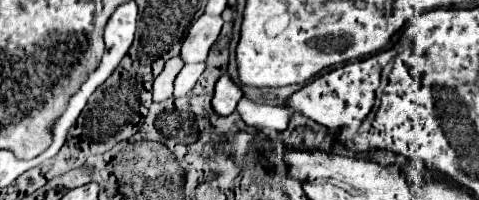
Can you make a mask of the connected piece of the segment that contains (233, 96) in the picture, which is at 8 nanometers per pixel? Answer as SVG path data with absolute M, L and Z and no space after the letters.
M223 75L215 85L215 95L211 103L219 115L231 115L241 97L243 97L243 91L231 81L229 75Z

